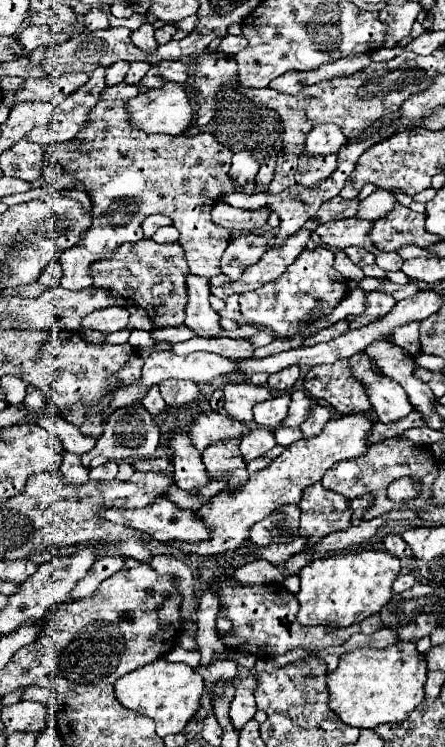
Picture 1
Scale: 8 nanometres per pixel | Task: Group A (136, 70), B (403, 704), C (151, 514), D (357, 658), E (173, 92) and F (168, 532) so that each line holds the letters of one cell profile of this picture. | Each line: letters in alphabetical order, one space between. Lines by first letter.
A
B D
C F
E

